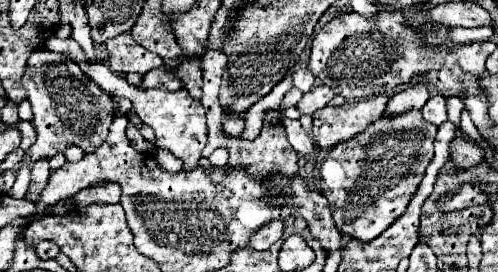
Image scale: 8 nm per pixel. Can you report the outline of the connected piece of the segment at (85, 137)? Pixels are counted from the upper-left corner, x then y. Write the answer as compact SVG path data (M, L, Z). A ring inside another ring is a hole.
M36 48L36 52L32 52L28 58L22 86L32 104L32 122L38 132L38 140L26 150L26 156L16 166L16 170L26 162L50 158L72 144L80 146L84 152L94 152L104 144L116 114L112 96L104 92L96 82L92 82L74 60L68 60L64 54L50 52L46 48ZM58 64L64 64L64 68L58 68Z

